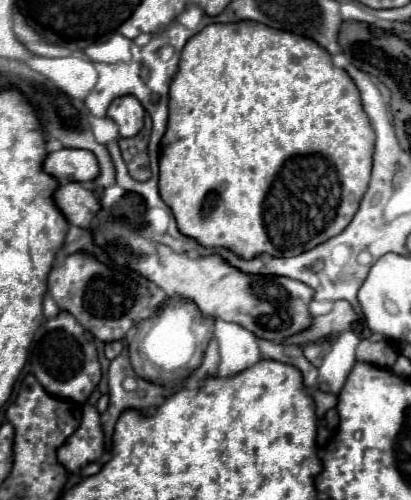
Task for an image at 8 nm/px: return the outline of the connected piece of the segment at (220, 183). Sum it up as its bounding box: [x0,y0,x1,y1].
[159,22,375,260]

